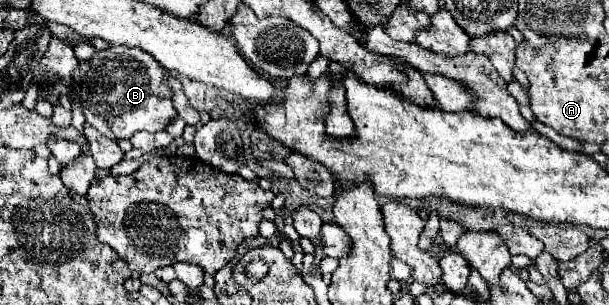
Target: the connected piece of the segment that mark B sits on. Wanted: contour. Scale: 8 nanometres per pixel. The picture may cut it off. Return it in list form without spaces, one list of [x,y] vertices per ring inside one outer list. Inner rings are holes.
[[[109,45],[91,57],[91,71],[81,87],[79,95],[87,109],[103,117],[117,139],[131,139],[137,131],[165,131],[177,117],[171,101],[171,91],[163,77],[169,75],[149,53],[139,47]]]

